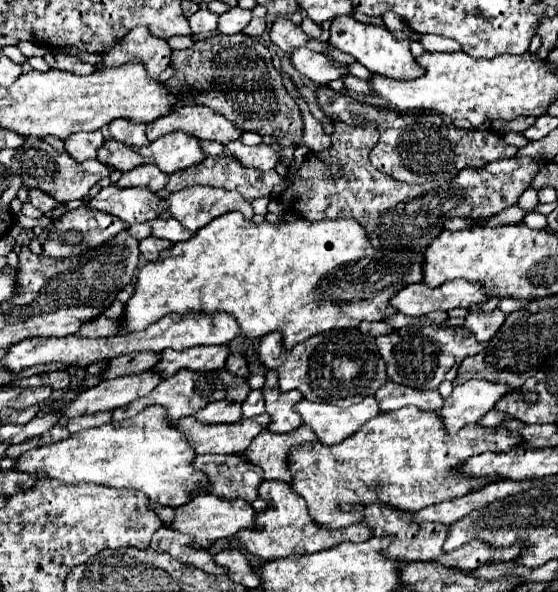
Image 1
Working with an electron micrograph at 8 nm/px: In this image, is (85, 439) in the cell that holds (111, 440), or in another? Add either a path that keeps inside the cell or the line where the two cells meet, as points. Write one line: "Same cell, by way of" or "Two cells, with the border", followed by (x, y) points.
Same cell, by way of (98, 440)

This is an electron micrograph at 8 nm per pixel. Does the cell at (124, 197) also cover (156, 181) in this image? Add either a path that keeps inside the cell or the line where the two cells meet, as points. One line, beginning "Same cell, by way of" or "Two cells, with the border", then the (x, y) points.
Two cells, with the border (116, 185), (118, 188), (147, 188), (151, 193), (156, 193)

